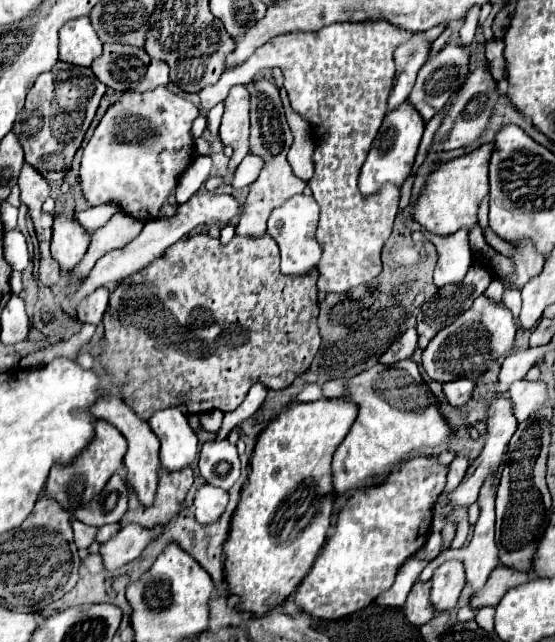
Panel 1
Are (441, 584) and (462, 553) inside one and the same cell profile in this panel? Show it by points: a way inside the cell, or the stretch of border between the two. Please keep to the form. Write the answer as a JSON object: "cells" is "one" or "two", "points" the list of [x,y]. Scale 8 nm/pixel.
{"cells":"two","points":[[430,582],[434,571],[444,561],[450,560],[464,562],[467,582]]}

